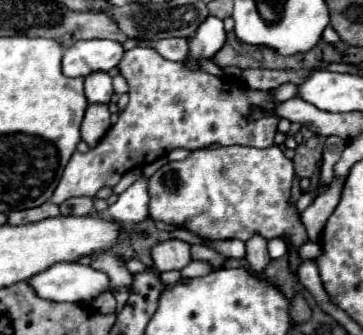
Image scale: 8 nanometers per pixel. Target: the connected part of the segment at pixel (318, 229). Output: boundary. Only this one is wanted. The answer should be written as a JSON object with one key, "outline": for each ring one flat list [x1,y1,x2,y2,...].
{"outline":[[334,177,326,192,318,194,318,198,302,212,302,222,308,230,308,238,312,242,320,242,322,230,338,206,346,178]]}

